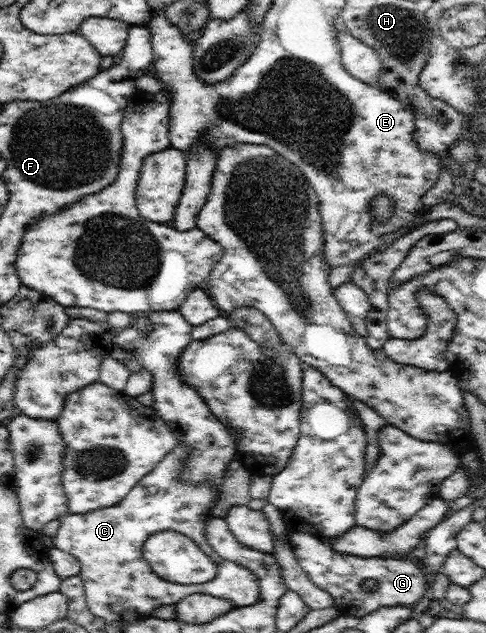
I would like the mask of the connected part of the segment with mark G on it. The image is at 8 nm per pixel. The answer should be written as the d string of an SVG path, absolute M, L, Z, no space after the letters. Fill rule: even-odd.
M311 533L290 534L290 546L309 579L330 594L335 609L343 615L363 617L379 608L409 606L415 607L424 597L428 587L425 570L420 564L407 558L395 559L390 556L359 557L333 550L329 542L311 535ZM365 579L377 579L377 589L367 591L361 589Z

